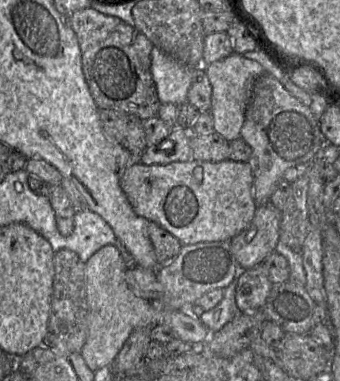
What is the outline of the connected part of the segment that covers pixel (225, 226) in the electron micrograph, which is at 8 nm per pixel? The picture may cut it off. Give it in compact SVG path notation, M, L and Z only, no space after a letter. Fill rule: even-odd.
M189 160L166 165L128 166L120 187L133 211L171 233L183 245L232 240L252 222L258 203L253 197L253 171L248 162Z

